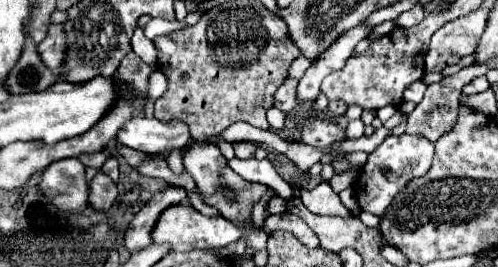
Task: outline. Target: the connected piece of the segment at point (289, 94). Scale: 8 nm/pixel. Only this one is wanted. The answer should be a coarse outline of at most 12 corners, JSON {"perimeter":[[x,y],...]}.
{"perimeter":[[287,79],[275,93],[275,107],[289,113],[295,107],[297,79]]}

